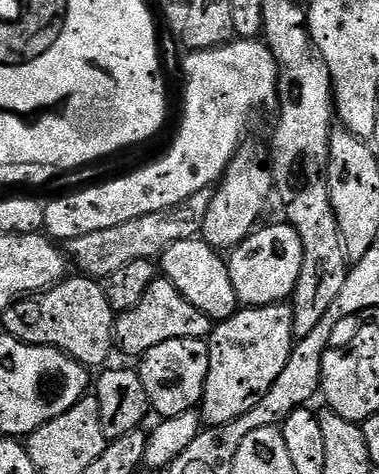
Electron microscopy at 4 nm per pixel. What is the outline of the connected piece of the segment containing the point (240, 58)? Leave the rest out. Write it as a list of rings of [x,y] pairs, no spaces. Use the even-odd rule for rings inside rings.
[[[239,38],[226,42],[224,46],[214,46],[212,50],[196,50],[186,55],[183,62],[183,74],[187,77],[187,87],[183,90],[183,119],[179,122],[179,131],[171,142],[164,158],[135,170],[132,174],[123,174],[120,178],[111,178],[100,186],[91,186],[88,190],[79,190],[76,194],[63,194],[49,201],[43,207],[43,230],[46,237],[66,244],[77,236],[88,232],[102,232],[105,228],[117,228],[117,224],[129,224],[149,212],[161,212],[189,200],[193,192],[201,192],[214,187],[227,170],[227,165],[235,159],[239,147],[244,145],[247,125],[251,122],[251,113],[266,102],[278,103],[279,65],[266,41],[254,38]]]

